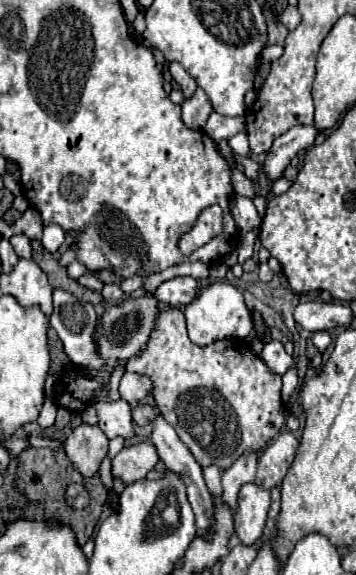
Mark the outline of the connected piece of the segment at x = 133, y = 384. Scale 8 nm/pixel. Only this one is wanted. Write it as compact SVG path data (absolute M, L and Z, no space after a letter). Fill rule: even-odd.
M126 372L118 386L120 398L126 400L128 404L140 402L146 394L150 394L150 390L152 390L150 378L144 378L142 374L132 374L132 372Z

